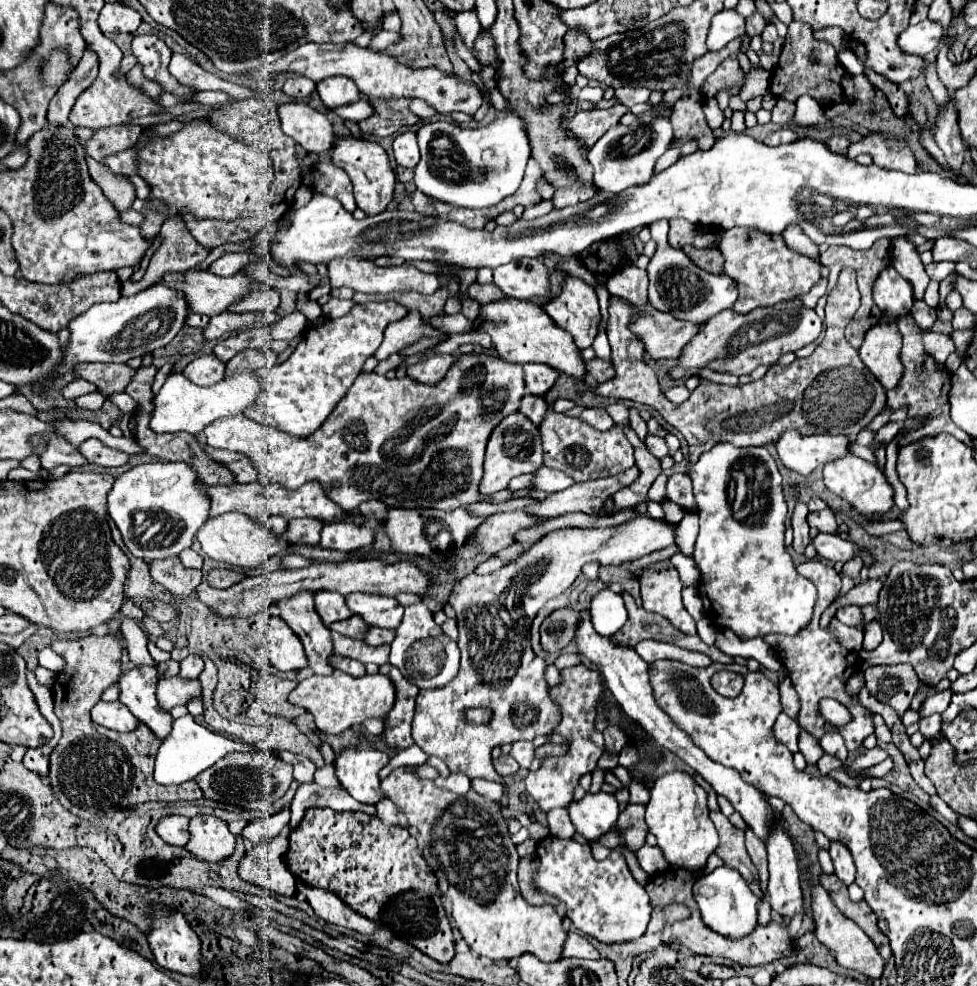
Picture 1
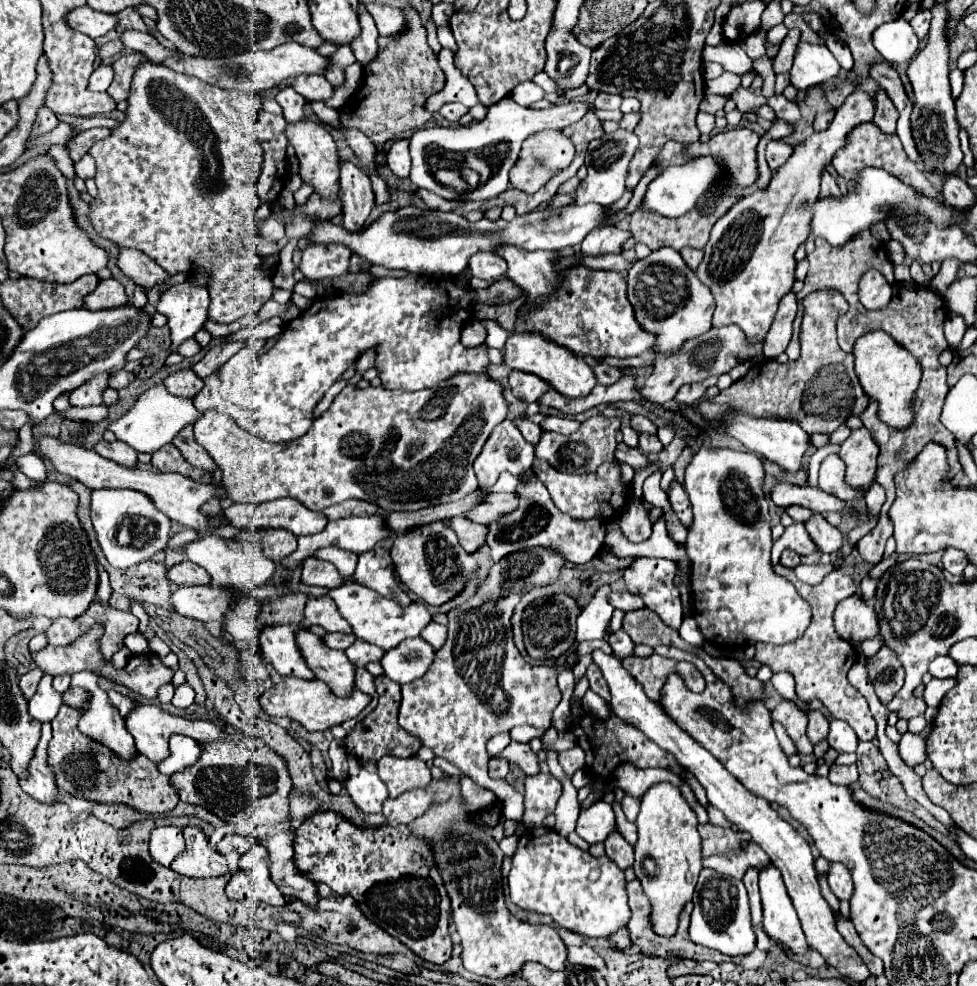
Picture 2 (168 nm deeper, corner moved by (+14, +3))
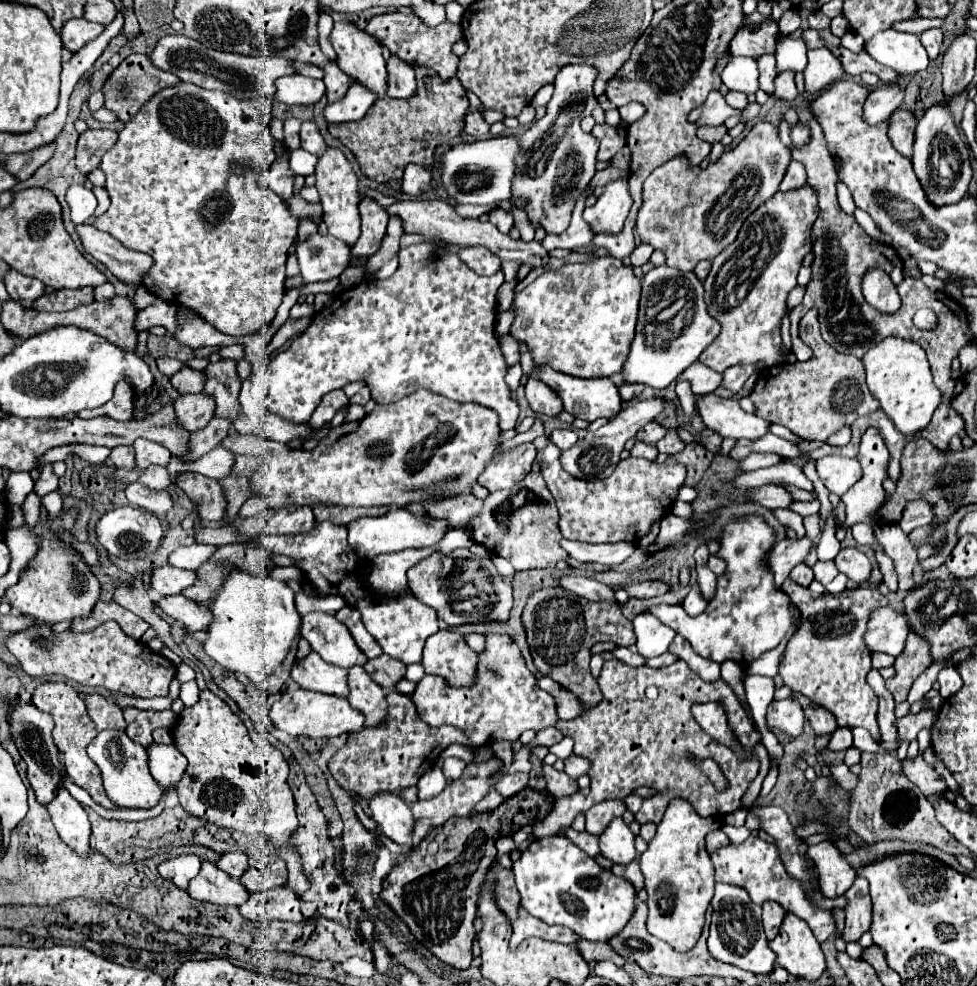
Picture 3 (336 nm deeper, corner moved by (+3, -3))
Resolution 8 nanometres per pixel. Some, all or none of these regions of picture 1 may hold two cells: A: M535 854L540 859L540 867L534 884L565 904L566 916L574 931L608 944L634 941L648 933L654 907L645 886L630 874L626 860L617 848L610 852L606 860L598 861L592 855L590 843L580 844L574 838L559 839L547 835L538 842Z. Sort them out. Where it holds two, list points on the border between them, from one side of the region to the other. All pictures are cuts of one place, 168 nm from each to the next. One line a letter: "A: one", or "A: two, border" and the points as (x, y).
A: one

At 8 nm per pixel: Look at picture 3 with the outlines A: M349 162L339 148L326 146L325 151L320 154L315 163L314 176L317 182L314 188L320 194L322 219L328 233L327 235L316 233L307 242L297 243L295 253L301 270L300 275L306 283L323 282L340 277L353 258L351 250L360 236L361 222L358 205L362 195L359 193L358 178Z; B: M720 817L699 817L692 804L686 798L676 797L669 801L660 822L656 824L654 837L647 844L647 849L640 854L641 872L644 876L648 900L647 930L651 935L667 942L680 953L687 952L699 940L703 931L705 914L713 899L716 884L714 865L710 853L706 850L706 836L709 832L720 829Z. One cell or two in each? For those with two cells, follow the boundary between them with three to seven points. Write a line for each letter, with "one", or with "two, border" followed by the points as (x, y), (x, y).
A: two, border (328, 233), (340, 240), (351, 247)
B: one

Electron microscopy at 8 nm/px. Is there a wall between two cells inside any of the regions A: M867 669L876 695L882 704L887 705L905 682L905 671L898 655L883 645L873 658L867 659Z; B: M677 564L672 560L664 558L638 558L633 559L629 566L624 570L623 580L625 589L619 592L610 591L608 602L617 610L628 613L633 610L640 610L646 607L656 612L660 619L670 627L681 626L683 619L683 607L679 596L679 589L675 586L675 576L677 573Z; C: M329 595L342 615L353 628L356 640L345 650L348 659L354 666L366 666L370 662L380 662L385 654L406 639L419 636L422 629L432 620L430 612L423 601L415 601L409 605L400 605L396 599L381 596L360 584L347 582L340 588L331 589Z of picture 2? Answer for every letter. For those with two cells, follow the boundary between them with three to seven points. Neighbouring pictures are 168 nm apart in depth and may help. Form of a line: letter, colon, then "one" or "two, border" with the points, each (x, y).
A: one
B: two, border (625, 588), (637, 595), (645, 606)
C: two, border (356, 639), (363, 639), (385, 650)

